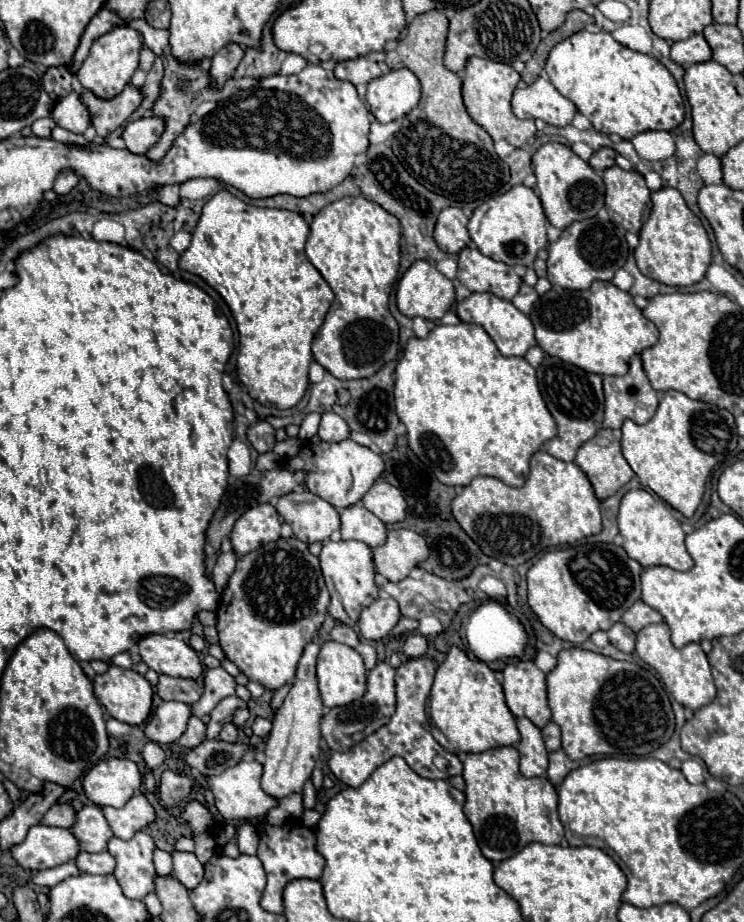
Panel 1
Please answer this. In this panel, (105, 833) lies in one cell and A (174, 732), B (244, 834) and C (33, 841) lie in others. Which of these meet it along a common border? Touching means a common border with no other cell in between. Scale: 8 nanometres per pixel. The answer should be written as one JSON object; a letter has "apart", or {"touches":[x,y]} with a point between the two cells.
{"A":"apart","B":"apart","C":{"touches":[76,839]}}

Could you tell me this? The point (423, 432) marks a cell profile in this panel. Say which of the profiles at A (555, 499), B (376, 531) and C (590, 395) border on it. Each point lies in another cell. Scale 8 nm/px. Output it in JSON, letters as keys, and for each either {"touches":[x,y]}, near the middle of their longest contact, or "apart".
{"A":{"touches":[503,481]},"B":"apart","C":{"touches":[547,410]}}

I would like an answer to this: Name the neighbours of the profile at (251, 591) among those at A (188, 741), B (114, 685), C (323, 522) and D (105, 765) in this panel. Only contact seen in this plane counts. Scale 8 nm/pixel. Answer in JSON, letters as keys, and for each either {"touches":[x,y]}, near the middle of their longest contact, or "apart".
{"A":"apart","B":"apart","C":{"touches":[301,539]},"D":"apart"}

